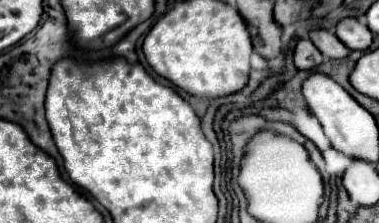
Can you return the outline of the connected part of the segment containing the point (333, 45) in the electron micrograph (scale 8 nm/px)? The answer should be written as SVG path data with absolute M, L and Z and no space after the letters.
M313 30L309 38L317 46L317 50L329 60L341 60L349 54L347 46L343 46L343 42L339 42L339 38L329 30Z

